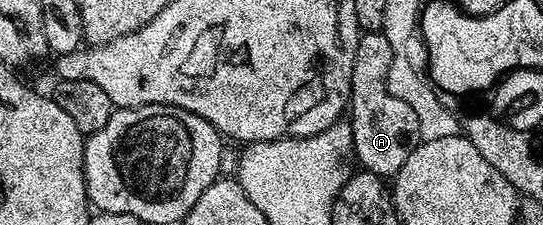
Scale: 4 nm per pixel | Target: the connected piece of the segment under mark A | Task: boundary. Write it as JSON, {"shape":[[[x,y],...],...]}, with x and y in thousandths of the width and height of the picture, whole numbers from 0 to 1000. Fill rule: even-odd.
{"shape":[[[672,138],[665,151],[659,218],[652,218],[652,324],[645,342],[648,689],[669,756],[702,787],[727,787],[733,751],[748,733],[748,698],[755,698],[755,680],[762,680],[766,649],[777,631],[762,484],[733,449],[733,431],[715,404],[724,271],[726,218],[718,218],[718,182],[711,182],[705,138]]]}

